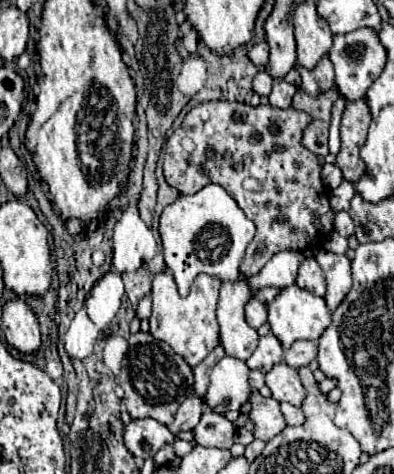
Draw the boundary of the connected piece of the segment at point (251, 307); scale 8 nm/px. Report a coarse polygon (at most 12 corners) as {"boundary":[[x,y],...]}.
{"boundary":[[257,299],[245,305],[245,319],[253,329],[267,323],[267,309]]}

